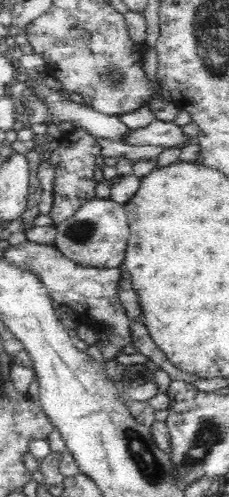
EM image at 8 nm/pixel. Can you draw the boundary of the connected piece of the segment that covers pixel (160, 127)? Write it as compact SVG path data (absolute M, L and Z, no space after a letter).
M155 120L148 127L130 129L122 142L128 145L158 145L163 149L184 149L186 145L196 142L182 132L182 127L173 122Z

